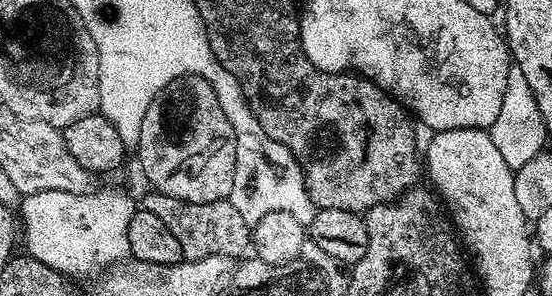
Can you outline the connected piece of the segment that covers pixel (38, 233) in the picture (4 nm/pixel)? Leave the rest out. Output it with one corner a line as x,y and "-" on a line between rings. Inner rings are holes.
39,191
26,193
20,200
19,219
23,224
24,252
28,256
39,259
39,263
47,263
47,267
78,279
77,277
89,277
92,273
100,274
102,271
124,262
130,256
127,227
131,227
135,201
132,201
127,194
100,193
100,191
92,193

